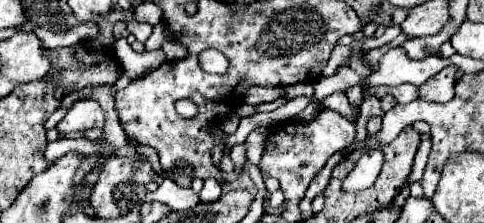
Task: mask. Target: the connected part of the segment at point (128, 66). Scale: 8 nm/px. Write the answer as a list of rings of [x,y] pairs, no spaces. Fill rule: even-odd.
[[[117,39],[115,41],[115,55],[119,57],[121,65],[123,65],[123,73],[133,81],[137,77],[147,75],[149,71],[157,69],[167,57],[163,51],[145,51],[145,53],[135,53],[131,49],[131,45],[127,43],[127,39]]]

